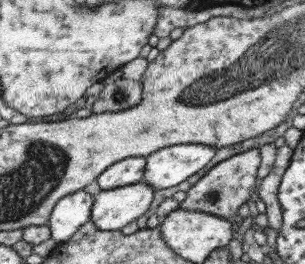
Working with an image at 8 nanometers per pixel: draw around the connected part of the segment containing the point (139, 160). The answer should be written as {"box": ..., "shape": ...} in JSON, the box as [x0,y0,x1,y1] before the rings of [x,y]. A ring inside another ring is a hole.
{"box":[95,156,145,190],"shape":[[[132,156],[109,165],[95,180],[101,190],[114,189],[140,182],[145,156]]]}

